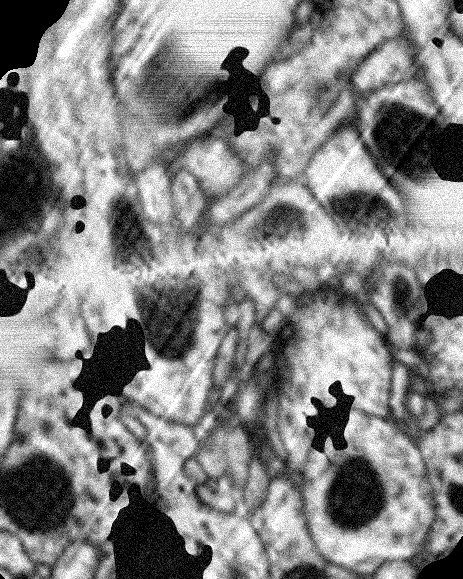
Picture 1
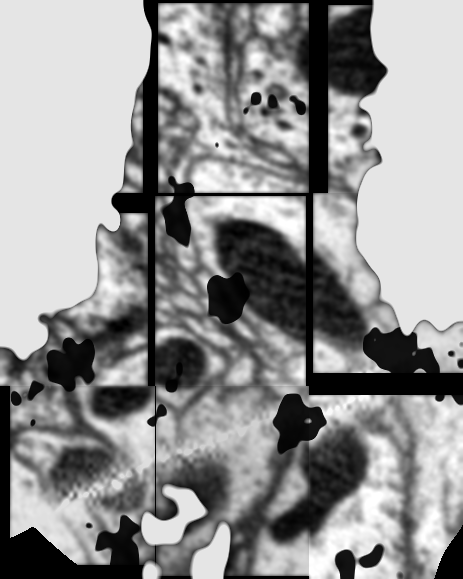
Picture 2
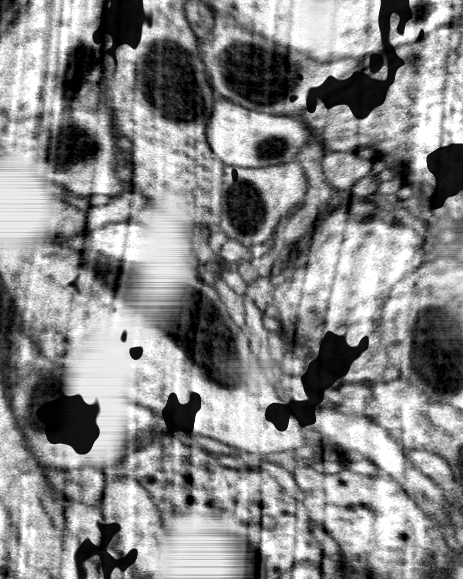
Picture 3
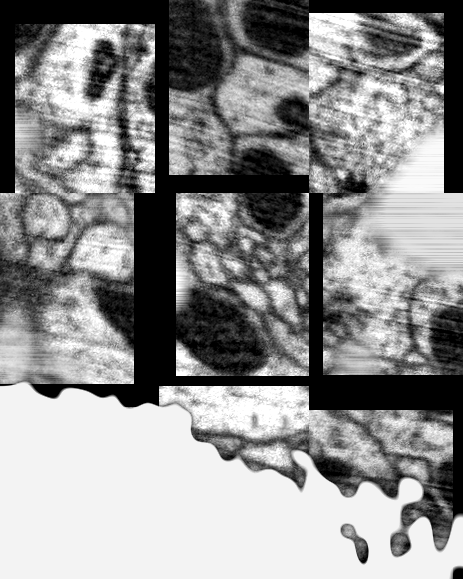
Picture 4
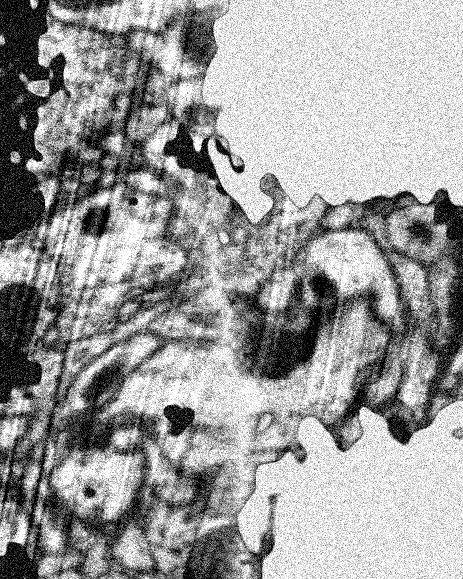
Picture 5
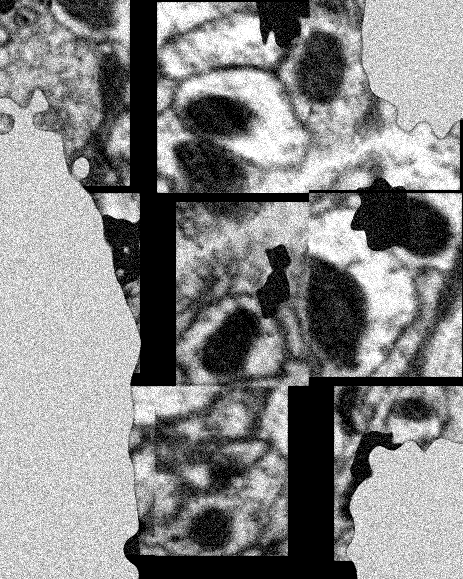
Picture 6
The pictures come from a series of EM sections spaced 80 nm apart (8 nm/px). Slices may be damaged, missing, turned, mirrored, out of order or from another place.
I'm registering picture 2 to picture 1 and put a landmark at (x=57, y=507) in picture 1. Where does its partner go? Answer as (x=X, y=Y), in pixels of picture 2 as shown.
(x=340, y=48)

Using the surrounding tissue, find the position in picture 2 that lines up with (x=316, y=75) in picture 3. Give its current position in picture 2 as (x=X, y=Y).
(x=50, y=461)

